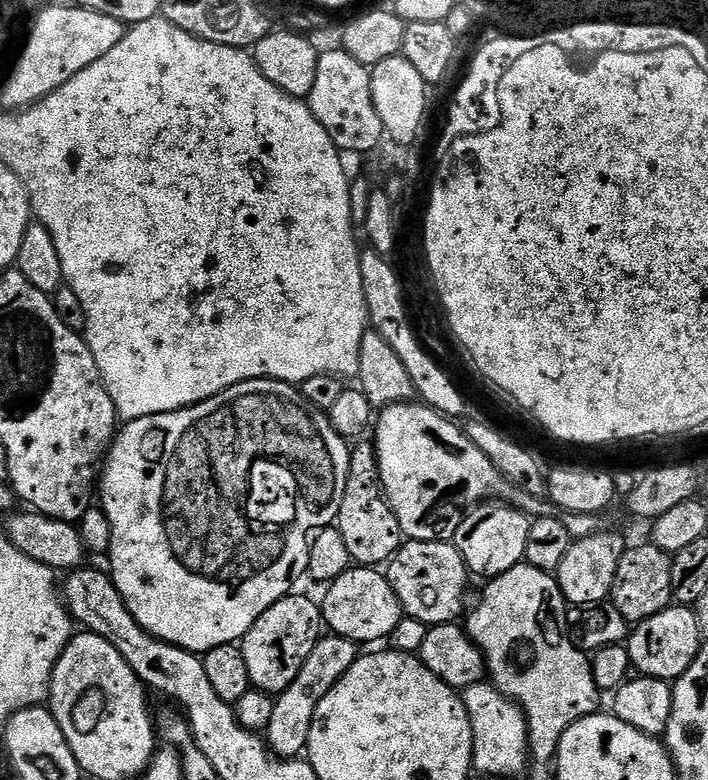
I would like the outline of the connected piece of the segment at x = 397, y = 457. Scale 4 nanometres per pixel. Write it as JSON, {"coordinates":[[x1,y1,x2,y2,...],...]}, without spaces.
{"coordinates":[[423,402,392,404,383,409,375,421,374,447,380,471,380,487,384,489,390,510,394,510,394,518,398,518,401,533,408,540,451,541,471,509,493,498,507,497,504,495,510,491,507,479,494,466,494,462,490,462,490,458,486,458,486,454,482,454,482,450,470,442,467,431,456,424,459,423]]}

